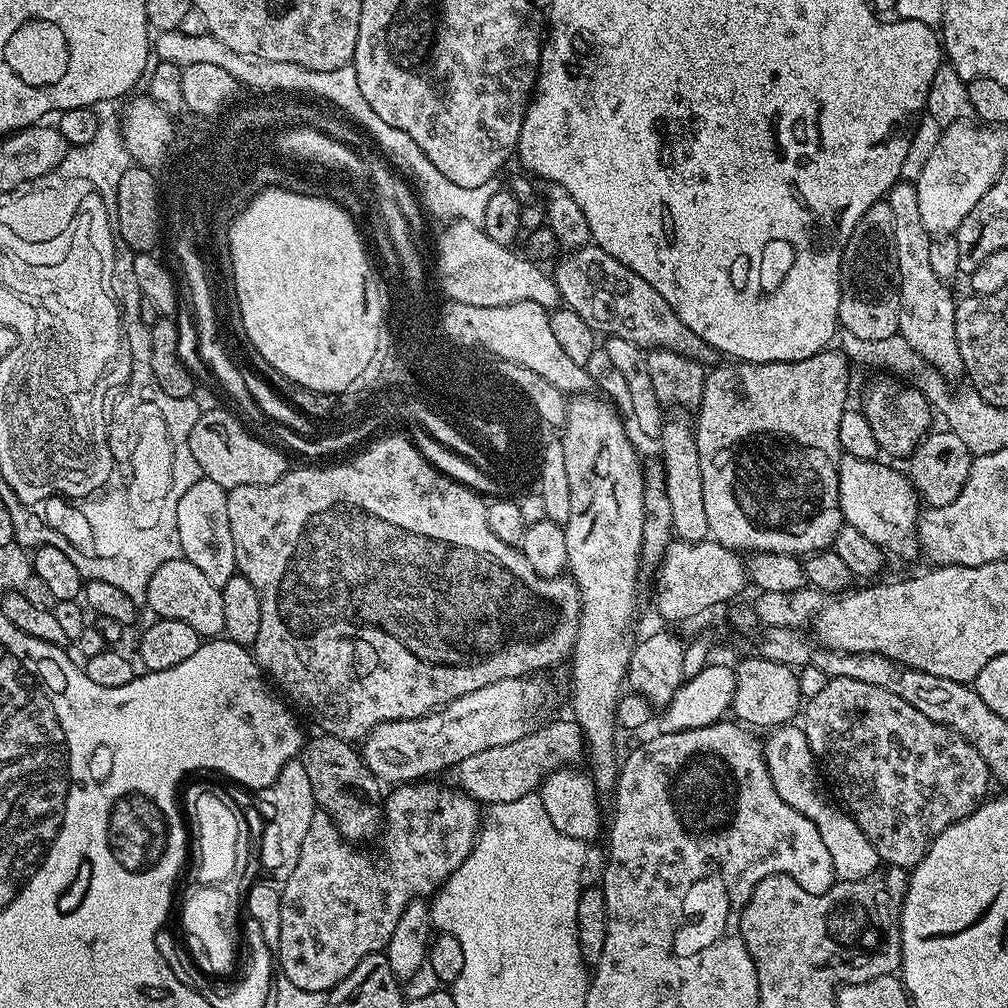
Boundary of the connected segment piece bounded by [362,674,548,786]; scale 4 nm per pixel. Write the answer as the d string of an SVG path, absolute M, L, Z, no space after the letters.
M532 674L502 678L490 686L482 686L482 690L470 690L470 694L462 694L462 698L422 718L391 720L374 726L374 730L370 730L362 741L366 766L376 775L377 780L389 780L389 785L399 786L405 782L419 782L435 777L435 772L444 772L447 768L448 771L455 769L456 765L466 762L466 758L482 754L482 750L494 750L494 746L506 746L506 742L518 742L518 738L526 738L526 734L533 732L545 719L544 711L548 708L548 688L536 679L540 678Z

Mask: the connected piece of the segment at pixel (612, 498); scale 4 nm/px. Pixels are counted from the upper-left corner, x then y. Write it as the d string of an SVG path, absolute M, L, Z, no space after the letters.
M580 394L569 403L566 418L562 425L562 431L564 431L564 436L562 435L562 454L566 458L566 478L570 481L570 518L562 527L566 534L567 571L580 591L580 629L576 635L576 644L572 648L570 657L570 665L572 664L572 712L570 712L570 716L580 728L580 733L584 735L587 747L590 749L590 756L592 752L590 775L597 793L600 794L605 794L604 792L611 793L615 789L618 775L618 756L616 760L615 748L616 730L618 731L617 708L622 699L620 687L623 689L628 679L630 654L637 641L637 637L632 636L632 619L636 616L636 575L640 572L642 547L644 545L644 478L641 465L639 463L636 465L636 452L632 449L632 442L628 438L628 432L624 429L624 424L620 420L623 420L621 413L617 412L607 399L596 394Z

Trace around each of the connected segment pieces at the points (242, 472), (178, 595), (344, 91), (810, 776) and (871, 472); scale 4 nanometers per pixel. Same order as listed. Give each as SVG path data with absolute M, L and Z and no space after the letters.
M220 408L201 411L194 430L190 430L190 454L194 454L201 473L226 490L238 486L261 488L278 482L290 470L287 458L274 445L251 436L230 413Z
M179 558L158 566L158 570L150 578L145 601L146 606L153 612L153 617L186 622L186 626L198 630L202 638L216 638L224 631L220 590L221 588L214 586L214 582L210 582L210 578L206 578L206 574L202 574L202 570L198 570L198 566Z
M351 64L338 66L338 70L304 68L304 74L302 76L298 74L298 78L292 82L291 91L304 98L317 96L318 99L341 108L345 113L340 112L349 121L357 122L358 120L361 126L372 135L373 142L384 151L385 158L393 164L391 167L401 168L416 183L416 192L420 195L425 210L432 216L441 216L444 222L465 220L471 224L480 224L486 214L486 206L491 196L501 191L502 184L499 179L482 182L482 186L458 186L457 183L450 182L450 178L446 178L446 174L442 174L442 170L438 170L438 166L434 166L434 162L426 158L426 154L420 149L418 142L410 138L410 134L399 132L390 122L382 122L382 118L378 118L378 113L370 107L370 102L362 98L362 90L358 86L358 74Z
M781 726L771 729L767 736L768 741L765 739L762 747L764 761L770 770L770 778L774 782L774 790L778 790L778 796L782 798L782 802L786 802L786 806L794 806L798 814L810 818L810 822L818 826L818 834L822 834L822 842L826 842L826 850L830 850L835 879L861 880L869 876L871 872L877 871L882 864L878 850L870 846L870 838L862 834L858 822L854 822L854 818L847 810L841 810L837 801L830 795L822 779L818 761L810 750L810 742L806 738L803 727Z
M847 454L839 457L838 498L844 523L854 526L879 548L900 556L917 555L916 522L920 519L922 501L916 495L907 475L888 464L876 464L875 459L863 460Z

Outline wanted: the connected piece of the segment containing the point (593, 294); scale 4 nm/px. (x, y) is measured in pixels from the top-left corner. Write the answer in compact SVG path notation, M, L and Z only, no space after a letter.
M593 244L571 249L552 270L560 299L585 319L590 328L602 336L623 338L645 350L662 348L674 350L705 366L715 365L719 352L698 337L671 309L669 302L644 278L616 258Z

